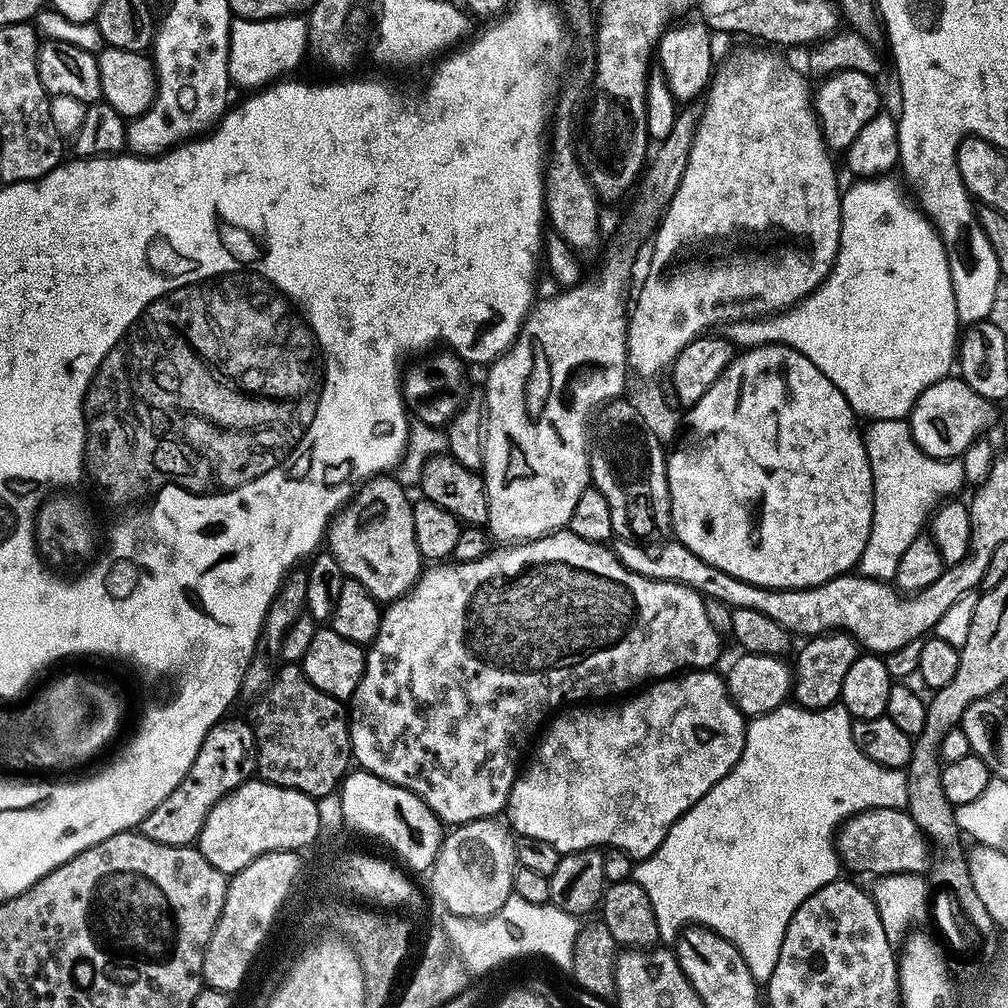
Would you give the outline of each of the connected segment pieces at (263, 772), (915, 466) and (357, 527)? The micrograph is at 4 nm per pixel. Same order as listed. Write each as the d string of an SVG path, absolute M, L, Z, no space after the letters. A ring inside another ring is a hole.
M284 666L276 673L271 686L255 705L256 720L256 767L259 779L286 790L298 790L317 802L324 802L328 795L341 787L354 764L352 754L352 725L345 701L322 694L314 682L306 678L303 667Z
M878 420L868 428L864 432L864 445L874 478L874 522L858 570L869 580L889 583L895 581L903 554L923 533L930 515L940 504L957 497L954 495L968 483L963 461L930 458L914 442L912 427L907 421Z
M391 475L377 476L363 485L352 503L337 515L326 537L327 551L338 558L345 577L370 590L384 606L408 595L426 568L414 534L414 500L408 496L409 489Z

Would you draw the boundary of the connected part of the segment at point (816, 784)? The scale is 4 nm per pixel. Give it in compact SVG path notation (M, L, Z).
M783 706L767 716L755 717L747 725L748 737L738 766L734 766L730 775L722 778L722 782L718 782L718 786L714 786L714 790L710 790L710 794L706 794L702 802L698 802L678 823L674 824L660 849L635 869L634 880L642 886L653 904L661 941L679 940L680 933L689 925L709 928L710 931L717 932L722 938L726 938L739 950L742 958L746 958L746 966L750 966L750 974L754 974L756 981L766 982L772 977L774 970L778 967L778 958L782 954L782 942L786 942L786 930L794 914L802 906L802 902L818 894L822 886L830 886L835 880L841 879L842 861L838 851L838 829L847 824L852 817L863 812L879 808L904 810L908 806L907 771L890 770L870 762L870 758L866 758L866 754L862 754L862 750L858 750L854 742L853 723L852 716L843 706L827 708L821 712L811 712L799 706Z

